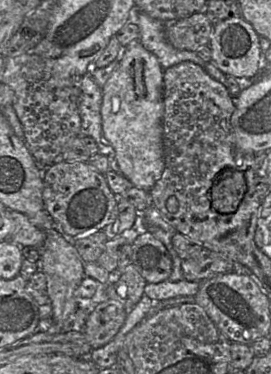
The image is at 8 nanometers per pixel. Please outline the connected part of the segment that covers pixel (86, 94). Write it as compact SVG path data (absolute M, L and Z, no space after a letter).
M86 73L80 79L78 79L78 86L80 88L80 136L93 138L98 148L98 154L107 158L110 170L122 175L117 164L115 151L103 137L102 133L102 90L96 84L93 76L90 73Z

